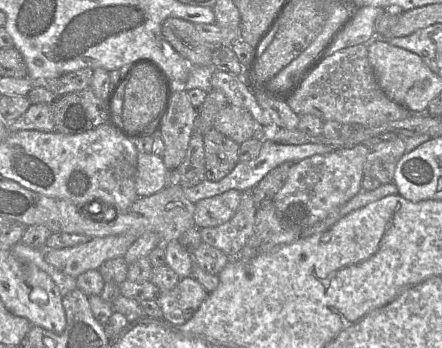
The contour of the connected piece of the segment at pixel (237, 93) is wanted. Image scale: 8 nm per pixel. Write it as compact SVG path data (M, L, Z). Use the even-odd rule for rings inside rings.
M216 69L211 77L211 84L213 89L225 94L229 104L247 109L256 122L269 128L269 132L273 129L271 117L260 106L255 93L244 83L241 74L233 75Z

